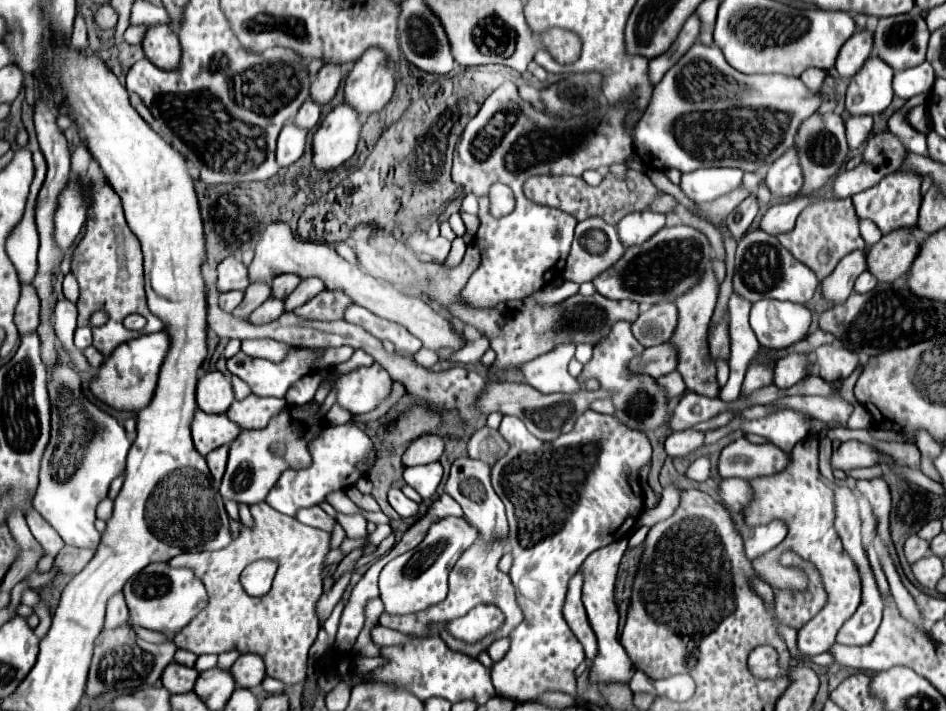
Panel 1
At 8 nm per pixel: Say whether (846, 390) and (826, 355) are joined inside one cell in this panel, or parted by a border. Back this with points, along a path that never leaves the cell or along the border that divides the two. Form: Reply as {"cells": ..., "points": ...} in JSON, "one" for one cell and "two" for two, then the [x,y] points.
{"cells":"two","points":[[843,381],[845,380],[845,378],[848,378],[860,364]]}

